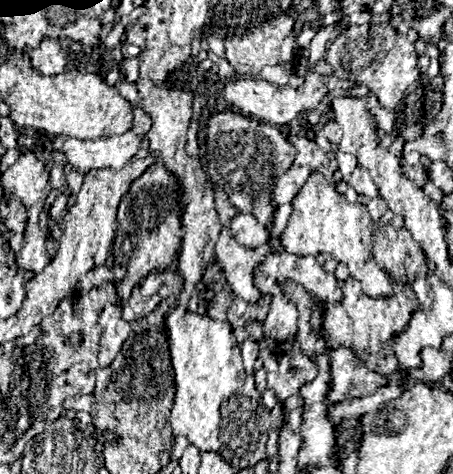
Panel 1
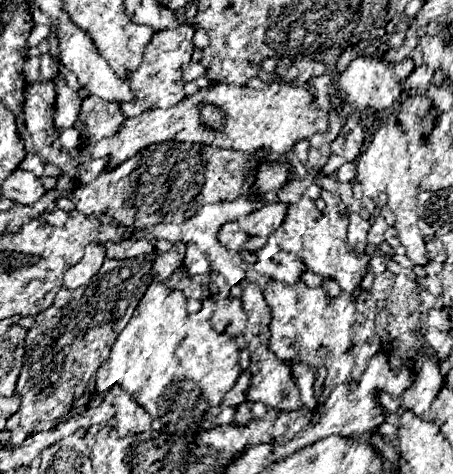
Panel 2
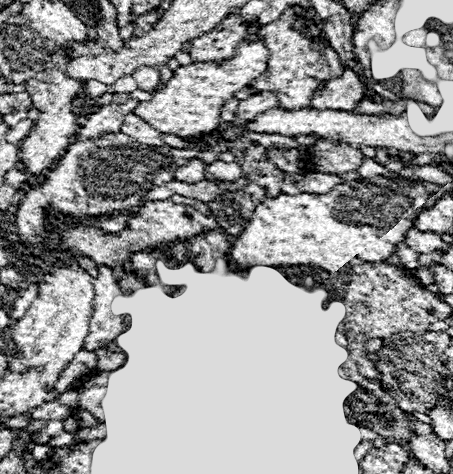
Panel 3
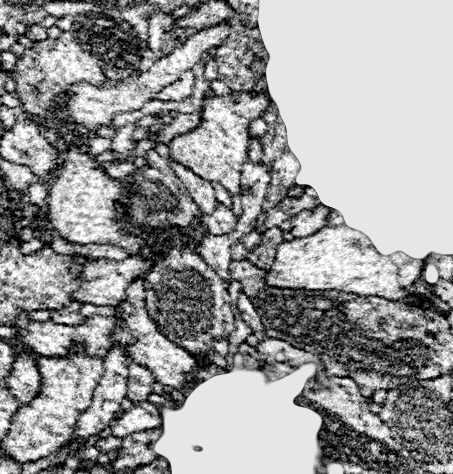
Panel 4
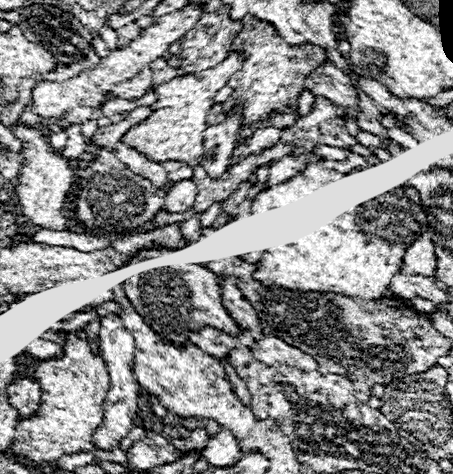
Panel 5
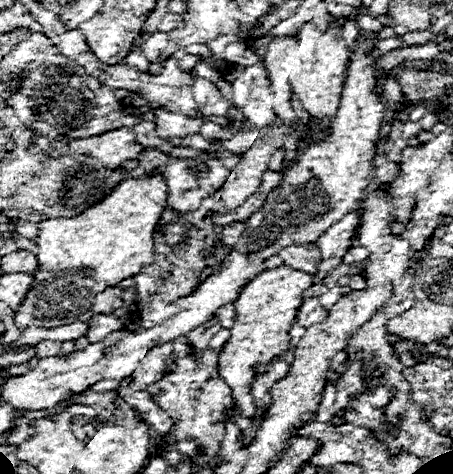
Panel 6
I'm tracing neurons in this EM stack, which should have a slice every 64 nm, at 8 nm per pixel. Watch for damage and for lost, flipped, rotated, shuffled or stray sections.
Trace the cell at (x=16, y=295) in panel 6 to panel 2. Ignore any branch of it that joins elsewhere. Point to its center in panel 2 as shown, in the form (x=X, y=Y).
(x=130, y=417)

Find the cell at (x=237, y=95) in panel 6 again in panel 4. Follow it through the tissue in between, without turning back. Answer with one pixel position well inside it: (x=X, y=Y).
(x=107, y=402)

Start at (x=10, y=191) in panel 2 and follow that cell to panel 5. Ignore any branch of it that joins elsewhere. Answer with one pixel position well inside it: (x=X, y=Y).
(x=220, y=448)

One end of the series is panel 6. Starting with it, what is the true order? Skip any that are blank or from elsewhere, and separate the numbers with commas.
6, 3, 1, 5, 4, 2

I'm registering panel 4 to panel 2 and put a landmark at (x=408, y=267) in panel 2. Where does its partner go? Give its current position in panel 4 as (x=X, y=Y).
(x=203, y=60)

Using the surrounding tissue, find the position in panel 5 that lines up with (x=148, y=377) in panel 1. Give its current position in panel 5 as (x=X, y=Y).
(x=321, y=322)

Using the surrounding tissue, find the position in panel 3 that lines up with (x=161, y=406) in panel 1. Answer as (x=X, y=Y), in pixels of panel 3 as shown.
(x=358, y=266)

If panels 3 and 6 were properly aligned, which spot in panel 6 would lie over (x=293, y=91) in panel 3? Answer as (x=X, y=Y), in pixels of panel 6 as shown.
(x=183, y=351)

